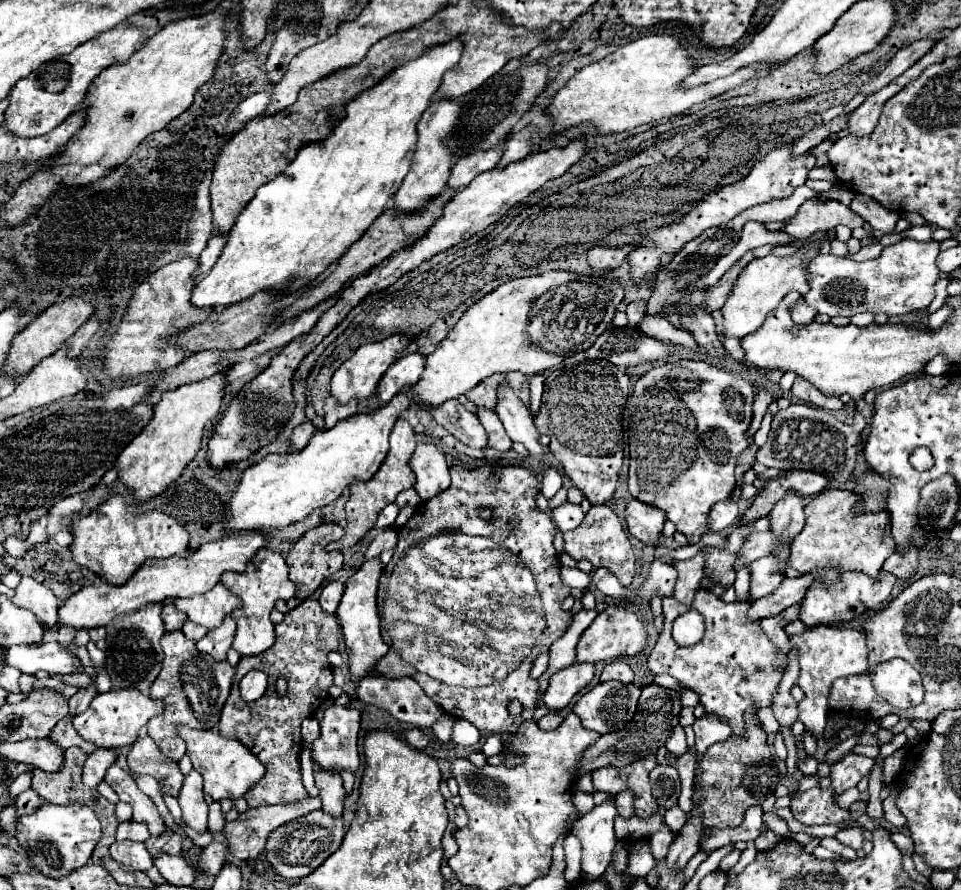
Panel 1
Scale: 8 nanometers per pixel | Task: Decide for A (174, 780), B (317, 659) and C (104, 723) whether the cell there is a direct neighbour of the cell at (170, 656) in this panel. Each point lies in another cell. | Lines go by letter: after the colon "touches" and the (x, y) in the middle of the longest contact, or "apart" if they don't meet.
A: touches (164, 754)
B: touches (227, 697)
C: touches (156, 714)

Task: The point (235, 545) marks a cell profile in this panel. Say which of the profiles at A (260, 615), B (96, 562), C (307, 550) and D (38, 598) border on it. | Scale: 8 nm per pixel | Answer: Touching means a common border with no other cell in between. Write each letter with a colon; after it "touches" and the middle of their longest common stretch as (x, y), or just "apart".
A: touches (245, 564)
B: touches (139, 567)
C: apart
D: touches (57, 615)

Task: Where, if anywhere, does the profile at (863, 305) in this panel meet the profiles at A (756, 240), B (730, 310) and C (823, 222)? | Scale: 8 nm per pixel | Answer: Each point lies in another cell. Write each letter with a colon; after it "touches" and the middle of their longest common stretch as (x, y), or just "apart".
A: apart
B: touches (808, 281)
C: apart

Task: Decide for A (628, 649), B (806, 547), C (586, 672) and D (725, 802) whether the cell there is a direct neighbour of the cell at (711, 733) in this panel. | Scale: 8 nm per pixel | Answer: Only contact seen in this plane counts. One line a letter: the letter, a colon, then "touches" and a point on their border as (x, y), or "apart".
A: apart
B: apart
C: apart
D: touches (711, 745)

